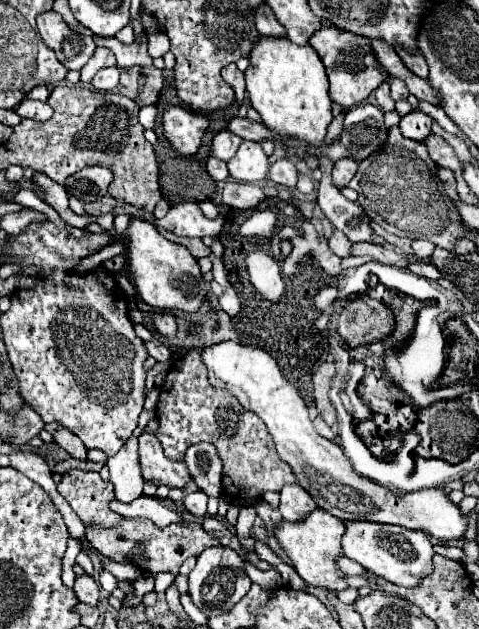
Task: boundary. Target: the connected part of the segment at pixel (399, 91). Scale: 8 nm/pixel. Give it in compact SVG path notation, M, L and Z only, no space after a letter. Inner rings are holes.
M396 77L390 79L390 95L392 95L394 101L408 97L408 89L406 89L406 85L404 85L402 79L396 79Z

